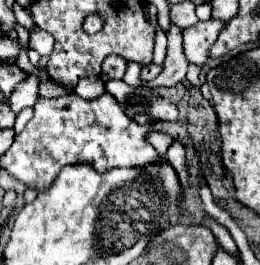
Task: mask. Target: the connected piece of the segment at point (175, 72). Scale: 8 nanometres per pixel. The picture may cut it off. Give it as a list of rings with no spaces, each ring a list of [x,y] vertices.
[[[171,24],[167,30],[167,58],[163,62],[161,74],[151,82],[151,86],[175,86],[181,80],[185,80],[189,62],[183,54],[183,40],[181,40],[183,28],[177,24]]]

